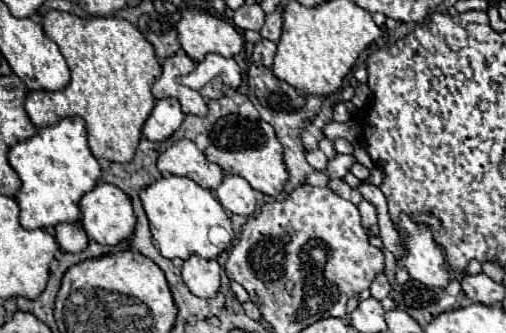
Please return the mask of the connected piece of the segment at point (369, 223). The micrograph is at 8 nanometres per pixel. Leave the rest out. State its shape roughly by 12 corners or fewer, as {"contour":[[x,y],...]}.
{"contour":[[369,200],[357,204],[363,228],[377,236],[377,210]]}

